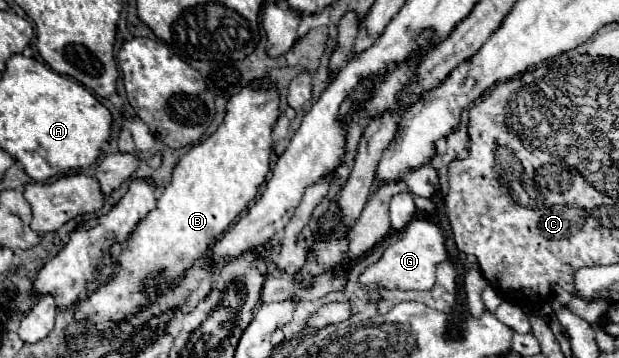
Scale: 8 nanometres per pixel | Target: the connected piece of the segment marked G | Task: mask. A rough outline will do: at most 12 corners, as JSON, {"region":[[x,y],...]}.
{"region":[[415,219],[359,275],[375,289],[429,291],[443,231]]}

